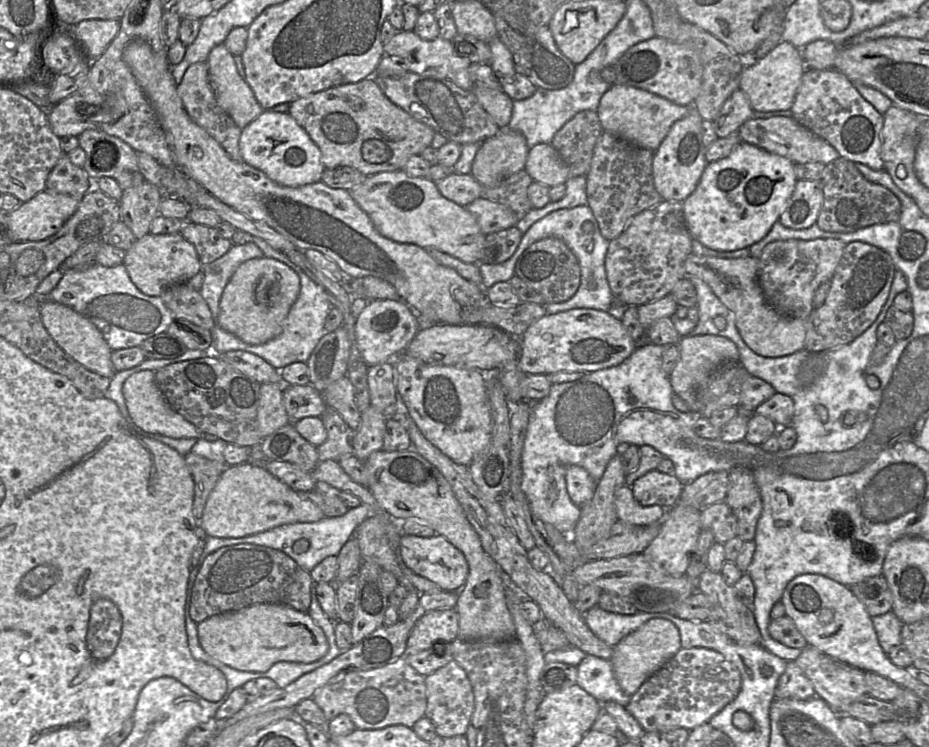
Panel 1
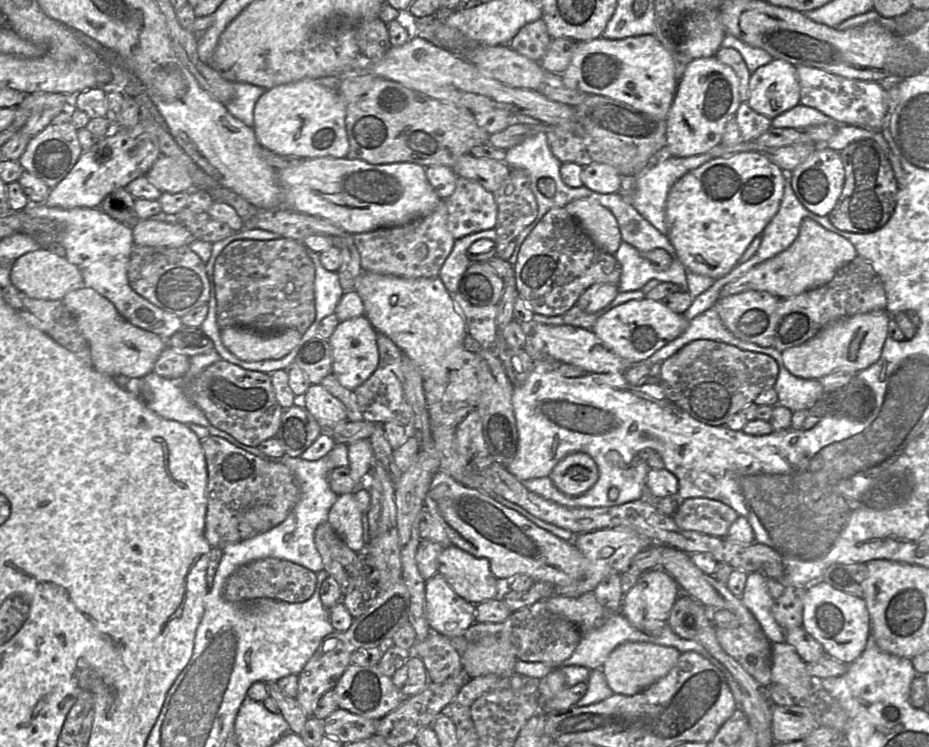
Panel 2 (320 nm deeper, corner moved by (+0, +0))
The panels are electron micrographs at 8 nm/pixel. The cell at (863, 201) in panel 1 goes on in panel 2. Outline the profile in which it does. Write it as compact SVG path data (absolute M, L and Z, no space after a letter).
M873 139L852 142L839 153L845 181L842 194L827 215L828 219L841 231L872 233L888 222L896 207L898 184L891 163L880 145Z

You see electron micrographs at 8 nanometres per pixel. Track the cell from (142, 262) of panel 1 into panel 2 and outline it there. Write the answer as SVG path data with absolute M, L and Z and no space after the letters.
M136 220L131 229L134 244L140 246L181 247L194 240L192 233L180 223Z

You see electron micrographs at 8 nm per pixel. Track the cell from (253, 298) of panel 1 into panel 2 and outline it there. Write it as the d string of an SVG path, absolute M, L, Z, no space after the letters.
M243 327L221 329L223 345L236 357L244 361L277 360L294 349L302 337L295 329L277 333L260 333Z

